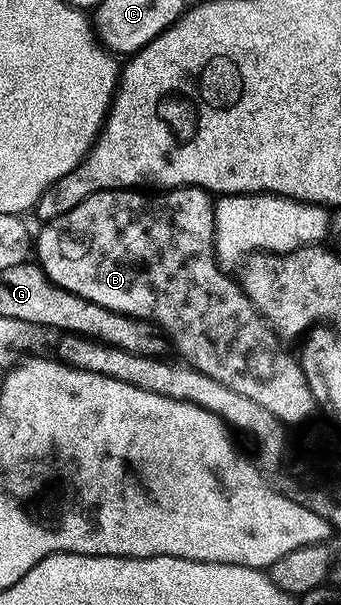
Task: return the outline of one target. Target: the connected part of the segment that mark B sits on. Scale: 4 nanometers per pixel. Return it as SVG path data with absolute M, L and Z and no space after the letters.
M184 185L180 189L168 189L165 191L135 191L133 189L105 189L99 193L93 193L85 197L72 211L60 215L41 226L42 230L36 233L36 261L42 266L46 277L53 285L67 289L70 293L75 293L77 297L83 297L86 301L96 303L100 307L110 309L113 313L123 313L129 317L138 317L141 321L152 321L159 329L165 331L171 338L183 337L190 344L192 364L204 375L232 387L232 391L240 391L240 395L248 395L248 399L260 403L260 407L265 407L267 411L272 411L276 419L287 427L293 425L306 425L309 421L314 421L318 417L318 401L314 398L314 389L310 386L310 381L306 378L306 373L302 370L302 365L290 354L290 349L285 345L283 338L277 329L258 312L258 308L250 302L245 288L238 285L229 277L223 266L220 264L218 254L214 246L214 207L215 198L207 193L205 189L200 189L196 185Z

